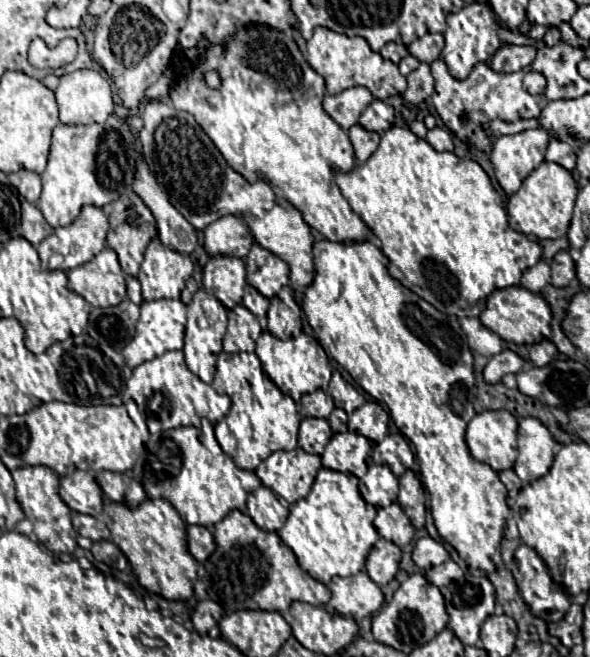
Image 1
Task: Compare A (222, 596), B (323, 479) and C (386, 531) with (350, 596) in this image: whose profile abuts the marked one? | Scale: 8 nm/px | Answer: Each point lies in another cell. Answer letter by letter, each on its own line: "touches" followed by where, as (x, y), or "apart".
A: touches (329, 595)
B: touches (345, 576)
C: apart

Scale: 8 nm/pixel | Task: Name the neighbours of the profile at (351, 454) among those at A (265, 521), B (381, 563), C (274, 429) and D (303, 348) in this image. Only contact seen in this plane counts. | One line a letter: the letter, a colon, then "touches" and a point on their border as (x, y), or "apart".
A: apart
B: apart
C: apart
D: apart

